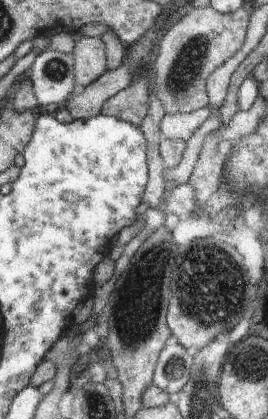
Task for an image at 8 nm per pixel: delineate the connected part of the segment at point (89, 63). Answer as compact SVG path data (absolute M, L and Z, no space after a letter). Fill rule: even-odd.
M82 37L73 50L75 81L88 86L107 71L105 44L100 37Z

